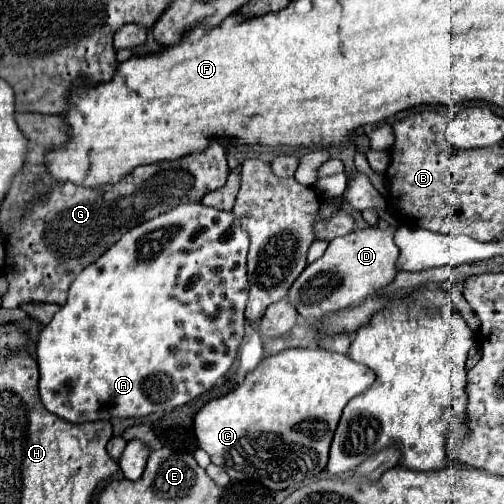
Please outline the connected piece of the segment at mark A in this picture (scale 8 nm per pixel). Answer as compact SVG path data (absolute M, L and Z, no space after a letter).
M183 203L173 207L171 211L145 221L131 231L123 233L123 237L109 247L95 263L83 269L69 287L67 303L55 313L49 325L39 335L37 343L37 363L39 363L39 393L41 401L53 415L69 421L69 423L85 423L85 421L109 421L113 417L143 417L159 411L173 411L181 407L201 393L209 391L217 379L221 379L235 361L237 349L245 337L245 303L249 293L247 279L247 249L249 235L241 227L239 219L231 211L221 211L207 207L203 203Z

